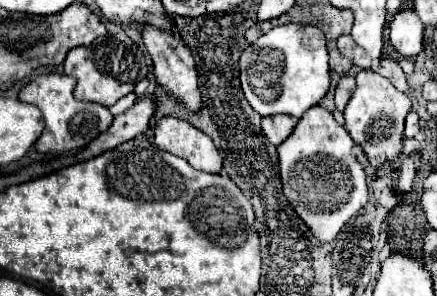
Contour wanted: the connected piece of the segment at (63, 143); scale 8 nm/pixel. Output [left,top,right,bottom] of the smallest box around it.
[18,74,114,154]

